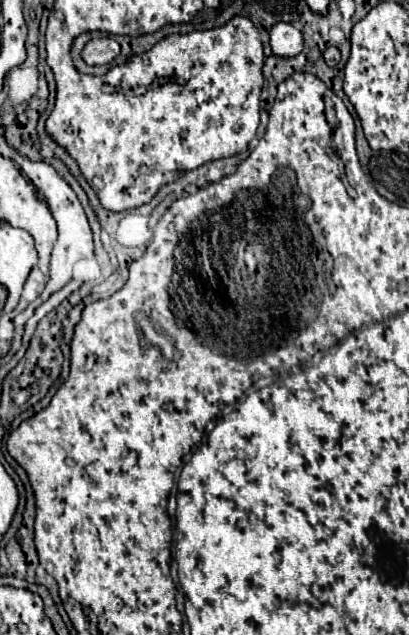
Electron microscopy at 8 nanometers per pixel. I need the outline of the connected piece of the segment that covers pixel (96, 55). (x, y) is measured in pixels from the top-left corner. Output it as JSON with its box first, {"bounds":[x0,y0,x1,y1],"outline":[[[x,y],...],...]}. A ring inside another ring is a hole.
{"bounds":[81,38,121,64],"outline":[[[93,38],[81,52],[83,60],[87,64],[109,64],[111,60],[115,60],[121,52],[121,46],[113,40],[113,38]]]}

